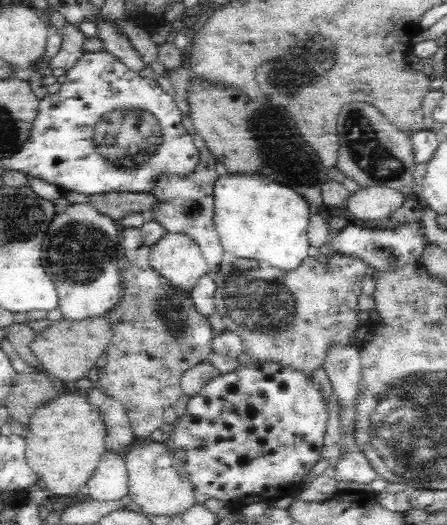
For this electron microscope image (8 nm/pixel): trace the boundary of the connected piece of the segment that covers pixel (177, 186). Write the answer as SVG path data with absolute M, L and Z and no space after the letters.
M207 147L200 148L199 152L200 161L192 175L188 177L162 175L158 179L158 185L150 193L156 195L160 203L152 209L152 214L148 218L158 220L168 232L184 232L191 235L202 250L208 265L208 273L213 275L221 271L225 253L213 222L214 185L220 176L216 172L217 159L214 154Z

